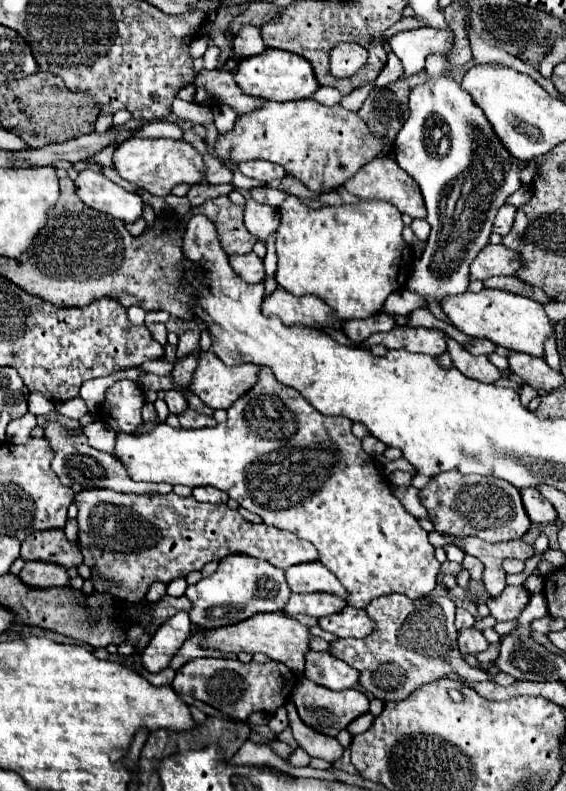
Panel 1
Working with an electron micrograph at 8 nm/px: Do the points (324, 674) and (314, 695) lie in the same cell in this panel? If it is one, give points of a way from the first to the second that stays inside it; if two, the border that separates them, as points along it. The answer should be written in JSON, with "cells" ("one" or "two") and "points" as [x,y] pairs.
{"cells":"two","points":[[303,676],[311,680],[311,682],[318,684],[319,686],[329,688],[329,690],[341,691],[348,690],[349,688],[354,687]]}

